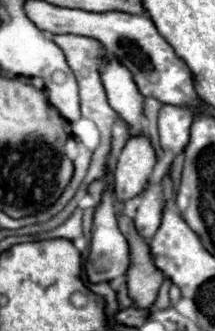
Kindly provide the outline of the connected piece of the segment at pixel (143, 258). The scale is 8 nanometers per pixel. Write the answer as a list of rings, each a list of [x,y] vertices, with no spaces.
[[[118,215],[120,231],[130,245],[130,267],[128,267],[128,295],[138,309],[150,309],[164,283],[164,275],[150,261],[148,243],[136,233],[134,223],[126,215]]]

